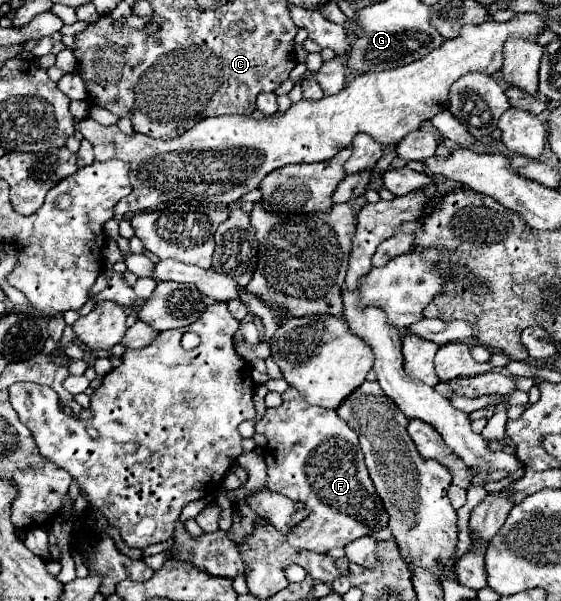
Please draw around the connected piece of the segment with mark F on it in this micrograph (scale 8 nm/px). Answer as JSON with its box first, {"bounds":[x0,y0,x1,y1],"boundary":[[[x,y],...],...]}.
{"bounds":[254,388,388,552],"boundary":[[[288,388],[282,392],[282,404],[276,408],[266,408],[264,416],[254,428],[258,434],[268,438],[268,450],[264,450],[264,460],[268,466],[268,490],[284,494],[296,502],[304,502],[310,510],[310,516],[304,518],[292,532],[288,532],[286,538],[292,546],[312,552],[328,552],[332,548],[344,548],[360,536],[388,528],[388,514],[368,476],[358,434],[354,434],[354,430],[340,420],[334,410],[312,406],[298,390]]]}

